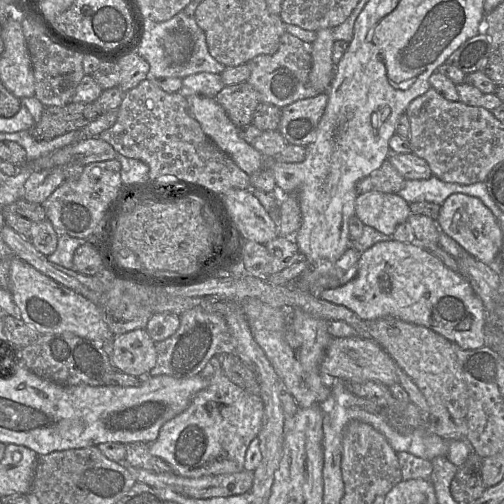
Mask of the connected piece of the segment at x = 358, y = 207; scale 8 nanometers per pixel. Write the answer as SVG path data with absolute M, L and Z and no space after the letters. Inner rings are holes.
M370 191L359 194L355 200L355 215L361 222L388 236L410 214L409 204L398 194Z

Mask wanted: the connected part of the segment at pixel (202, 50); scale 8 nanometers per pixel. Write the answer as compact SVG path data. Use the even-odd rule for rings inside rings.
M183 11L164 22L145 19L143 38L136 51L150 66L148 79L183 79L201 72L221 74L226 68L210 55L205 33L194 17L187 16Z

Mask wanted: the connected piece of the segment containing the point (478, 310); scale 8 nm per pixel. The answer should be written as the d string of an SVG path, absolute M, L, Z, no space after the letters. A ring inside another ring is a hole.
M392 239L374 244L360 254L357 274L352 280L336 288L323 289L319 291L318 296L322 300L348 308L363 321L393 317L429 328L464 350L485 346L485 308L470 283L462 275L446 267L430 251L413 243L402 243ZM384 274L389 276L388 289L382 289L380 286Z

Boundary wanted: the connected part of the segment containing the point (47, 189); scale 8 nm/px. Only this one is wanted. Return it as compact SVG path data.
M62 167L33 170L24 184L23 199L42 204L65 180Z

